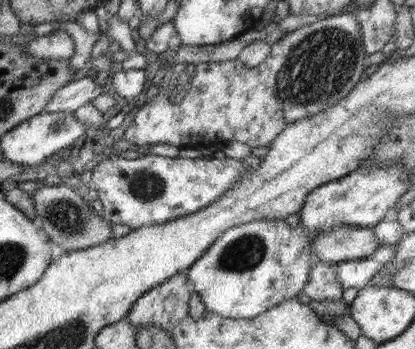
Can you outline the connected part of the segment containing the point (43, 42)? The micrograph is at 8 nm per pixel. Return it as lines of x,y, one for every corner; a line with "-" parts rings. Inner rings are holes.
57,25
48,35
29,38
24,45
27,53
32,54
32,57
38,57
38,59
68,61
75,53
75,44
71,36
65,29

